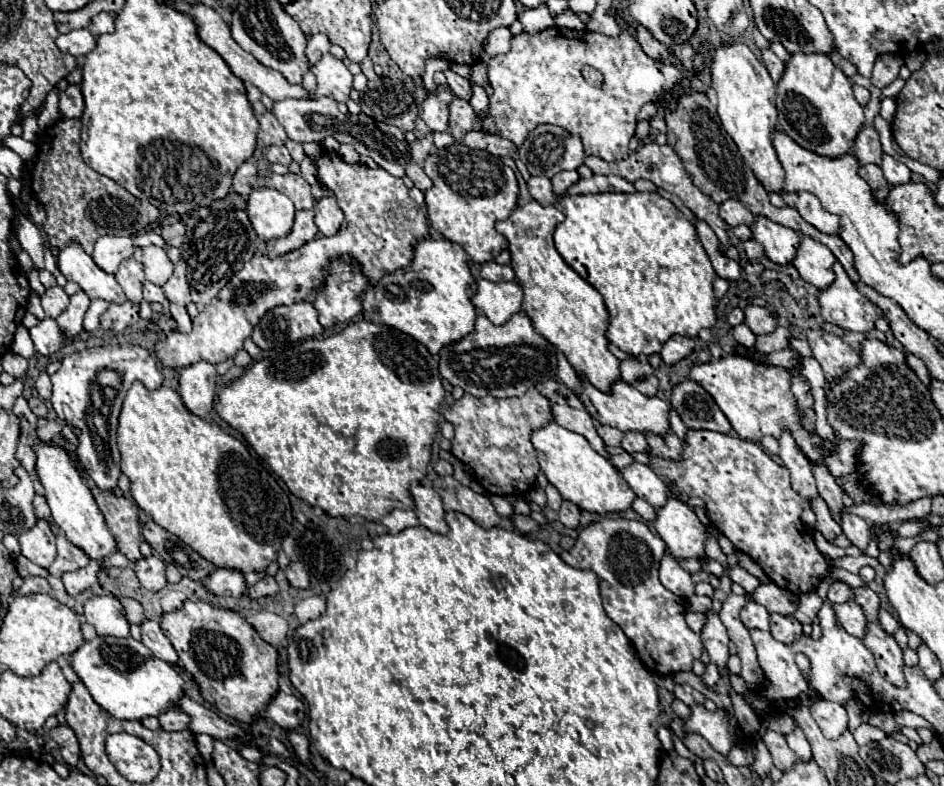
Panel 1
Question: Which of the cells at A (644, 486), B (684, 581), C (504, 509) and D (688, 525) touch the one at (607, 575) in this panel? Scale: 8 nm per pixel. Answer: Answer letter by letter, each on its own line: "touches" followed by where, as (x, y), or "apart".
A: apart
B: touches (663, 584)
C: apart
D: touches (659, 537)

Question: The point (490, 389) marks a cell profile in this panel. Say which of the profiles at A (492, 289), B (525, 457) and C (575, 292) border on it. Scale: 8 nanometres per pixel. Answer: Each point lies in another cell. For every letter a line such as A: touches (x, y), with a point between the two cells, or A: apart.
A: touches (496, 323)
B: touches (499, 397)
C: touches (542, 335)

